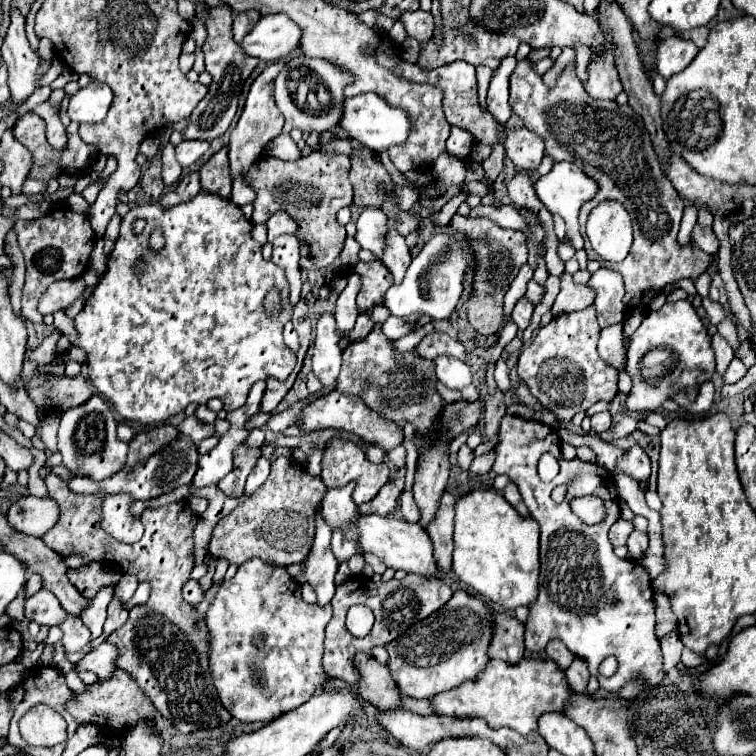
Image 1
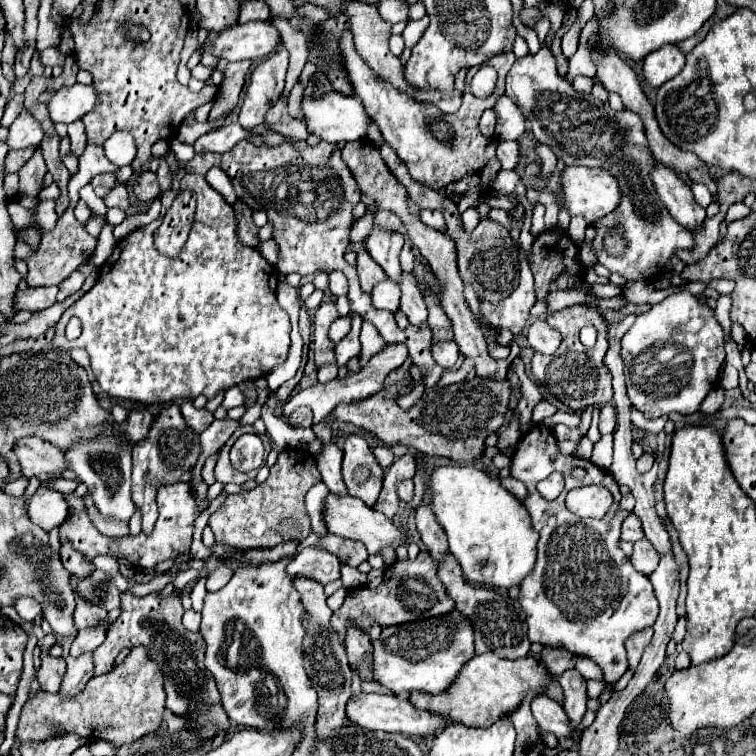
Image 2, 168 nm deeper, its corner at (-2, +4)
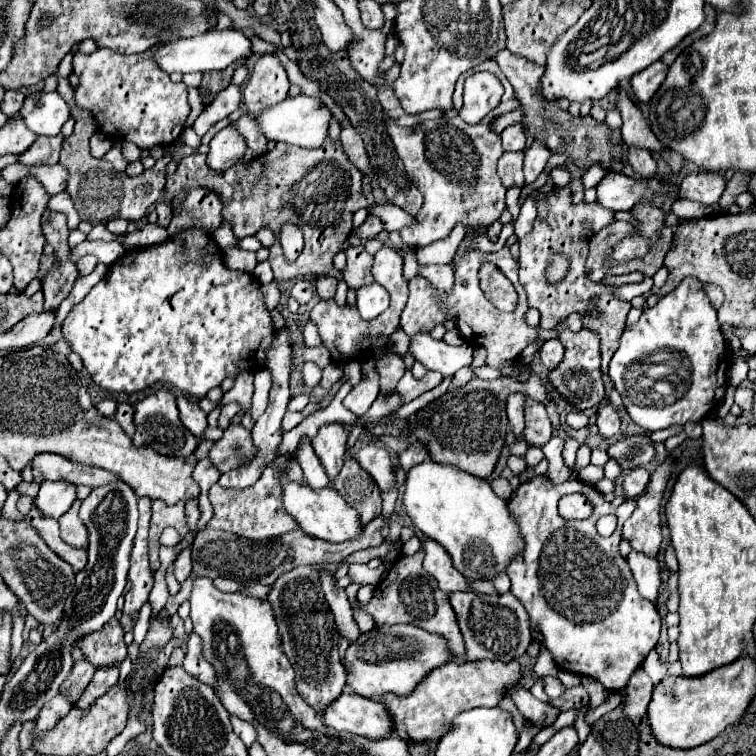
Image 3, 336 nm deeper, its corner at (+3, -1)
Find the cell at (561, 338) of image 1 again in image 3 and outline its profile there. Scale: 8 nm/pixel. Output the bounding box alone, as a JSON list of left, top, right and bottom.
[548,321,604,411]

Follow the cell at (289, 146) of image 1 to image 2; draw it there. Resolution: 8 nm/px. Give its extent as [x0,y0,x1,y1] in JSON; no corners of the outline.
[193,122,264,152]

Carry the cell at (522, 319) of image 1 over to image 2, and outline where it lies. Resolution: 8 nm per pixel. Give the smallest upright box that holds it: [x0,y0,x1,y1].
[527,322,561,354]

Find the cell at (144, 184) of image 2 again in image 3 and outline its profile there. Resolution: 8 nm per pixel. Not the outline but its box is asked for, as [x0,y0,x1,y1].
[57,78,172,225]

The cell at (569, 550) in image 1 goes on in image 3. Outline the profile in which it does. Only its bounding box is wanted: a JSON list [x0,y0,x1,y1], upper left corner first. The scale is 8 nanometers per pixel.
[506,475,660,691]

